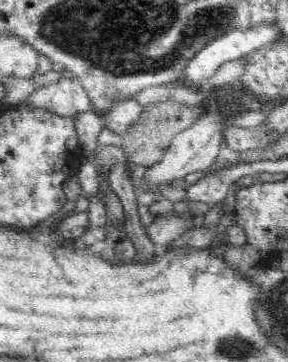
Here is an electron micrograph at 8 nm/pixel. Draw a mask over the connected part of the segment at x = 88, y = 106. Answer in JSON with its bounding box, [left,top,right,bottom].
[24,76,93,118]

